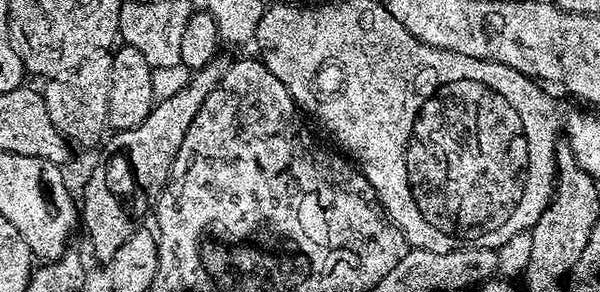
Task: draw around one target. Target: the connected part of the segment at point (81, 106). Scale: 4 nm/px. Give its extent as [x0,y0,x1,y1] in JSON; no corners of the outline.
[42,53,111,147]

